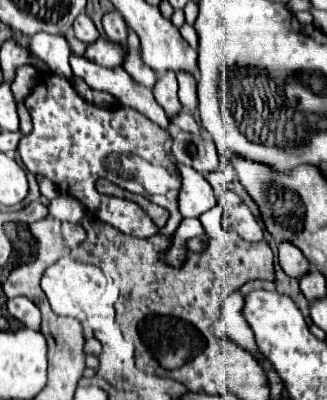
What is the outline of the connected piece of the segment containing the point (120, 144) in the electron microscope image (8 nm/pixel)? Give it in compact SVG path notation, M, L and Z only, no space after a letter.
M45 73L39 79L41 81L37 81L33 91L25 99L25 105L33 119L33 131L29 135L23 135L21 143L19 143L19 155L23 159L23 165L33 175L43 175L43 177L51 179L59 189L73 195L83 205L85 205L85 191L93 191L97 177L105 177L111 183L115 183L131 193L139 193L143 197L147 197L149 201L157 203L159 207L167 209L169 221L159 231L167 237L173 235L183 217L179 213L179 203L177 203L177 197L181 191L181 179L179 179L177 165L169 157L169 149L167 149L167 145L171 141L169 131L165 131L163 127L157 127L157 123L153 123L151 119L147 119L145 115L141 115L139 111L135 111L131 107L123 107L123 105L97 107L93 103L87 103L65 77Z

